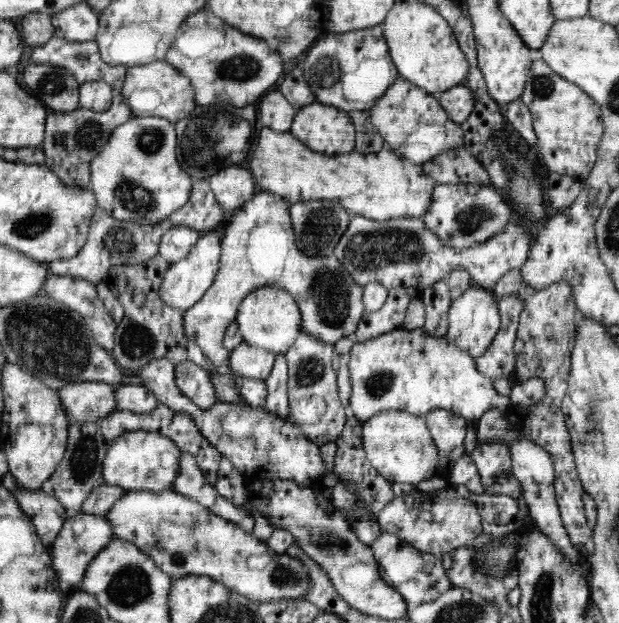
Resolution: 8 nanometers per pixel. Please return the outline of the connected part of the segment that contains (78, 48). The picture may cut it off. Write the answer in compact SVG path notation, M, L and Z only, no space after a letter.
M54 35L43 46L34 47L29 50L31 56L29 61L34 64L52 64L53 66L62 66L67 68L75 77L75 80L82 85L85 82L103 81L112 86L113 91L122 88L122 82L126 77L127 66L108 66L102 61L98 52L98 44L95 40L87 42L71 42L65 40L63 36Z

